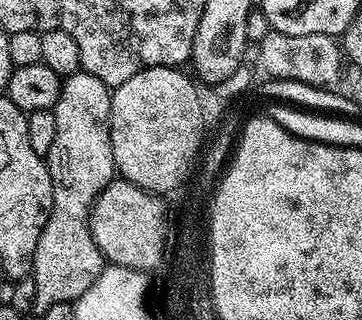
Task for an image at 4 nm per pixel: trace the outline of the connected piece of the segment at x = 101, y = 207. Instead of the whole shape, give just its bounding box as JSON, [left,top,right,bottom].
[90,179,165,270]

